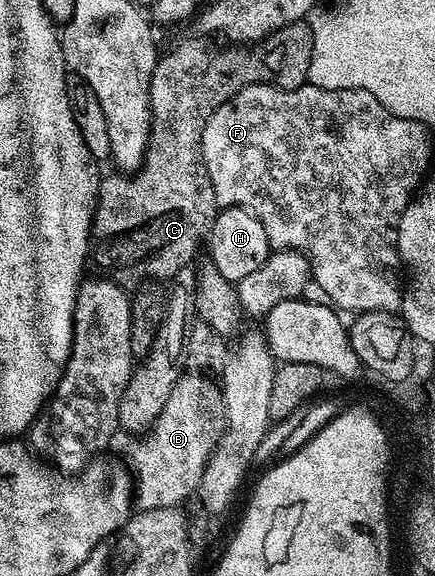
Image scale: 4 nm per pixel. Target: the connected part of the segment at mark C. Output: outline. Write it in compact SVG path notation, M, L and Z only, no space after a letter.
M300 21L287 24L283 28L277 29L271 35L267 35L263 39L259 39L255 42L249 42L246 45L220 46L220 51L215 47L206 47L206 45L202 43L204 40L202 38L199 39L187 39L184 43L177 44L168 55L160 54L155 60L155 68L151 74L151 84L149 85L151 136L149 137L147 152L143 158L143 164L139 166L139 170L132 175L127 173L114 173L115 175L104 174L99 180L99 192L97 193L95 212L93 213L93 221L91 222L89 255L93 263L96 263L96 265L103 270L100 272L102 272L106 278L112 279L114 283L120 283L120 285L128 289L134 289L148 281L174 280L176 276L178 276L179 270L192 262L190 259L194 257L198 249L200 251L201 246L207 238L208 231L211 230L211 226L217 214L217 204L215 202L215 194L213 193L213 185L209 181L209 173L203 164L201 137L203 136L203 130L212 113L225 101L229 101L231 96L237 94L242 87L248 87L254 83L271 83L275 87L280 87L286 91L289 89L297 89L307 83L309 61L313 53L313 33L306 22Z

